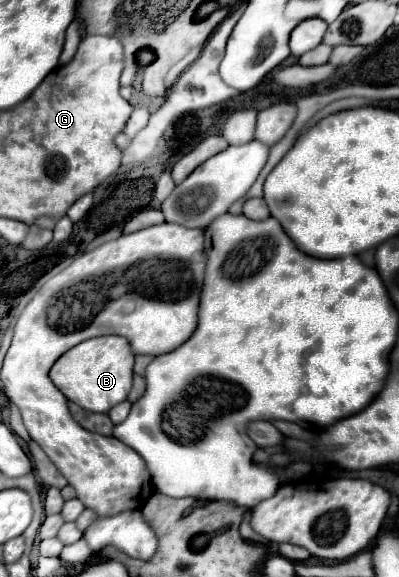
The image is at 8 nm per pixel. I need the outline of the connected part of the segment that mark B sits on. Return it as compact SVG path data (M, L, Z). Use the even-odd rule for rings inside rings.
M101 336L77 344L67 350L51 368L49 378L65 394L67 400L89 412L109 412L115 404L123 402L131 390L133 378L133 352L121 336Z

